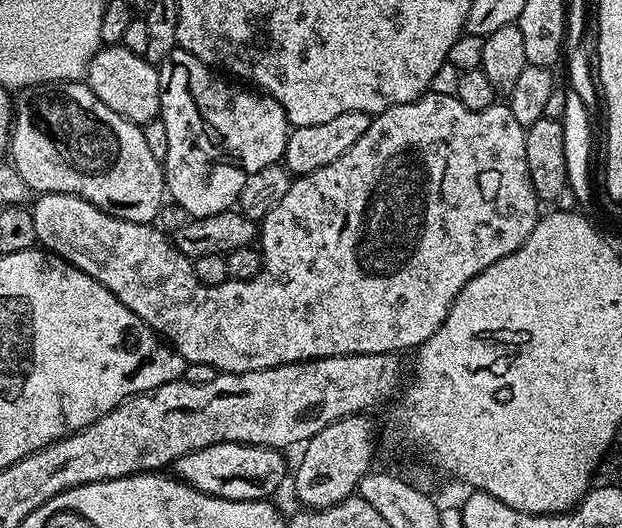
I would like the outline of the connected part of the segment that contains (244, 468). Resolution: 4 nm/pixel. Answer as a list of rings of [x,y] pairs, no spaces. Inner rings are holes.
[[[221,442],[180,456],[172,463],[172,474],[178,481],[186,482],[193,490],[197,490],[199,494],[207,494],[210,498],[223,498],[233,502],[257,502],[274,496],[270,494],[276,493],[281,488],[285,478],[287,481],[288,466],[286,470],[286,462],[282,457],[284,457],[283,451],[268,446],[245,446],[242,442]]]

